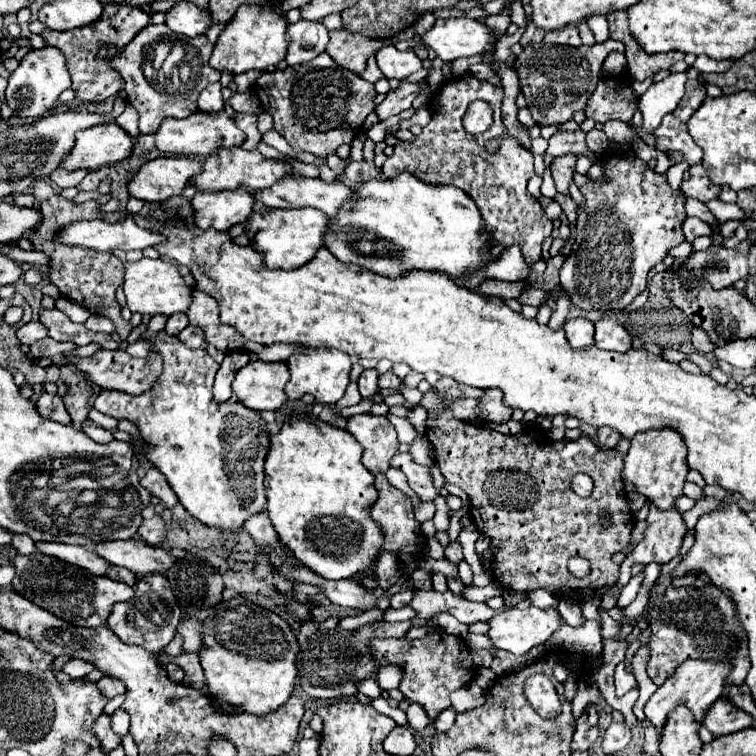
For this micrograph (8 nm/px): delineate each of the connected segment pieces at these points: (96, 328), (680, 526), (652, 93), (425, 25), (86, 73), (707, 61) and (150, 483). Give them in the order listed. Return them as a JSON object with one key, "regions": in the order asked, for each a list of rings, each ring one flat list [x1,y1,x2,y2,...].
{"regions":[[[91,314,89,320,85,322,85,326,87,326,89,330,93,330,93,332,105,332,105,334,113,334,113,332,115,332,111,320,105,318,105,316,97,316,97,314]],[[651,504,649,516,647,516,645,540,639,542,629,552,629,558,621,564,621,576,615,586,621,590,629,582,629,570,631,570,633,562,665,564,671,558,675,558,679,554,685,534,687,534,687,526,677,508,671,508,669,512,661,512,659,508,653,508,653,504]],[[669,74,665,80,655,82,643,96,641,96,641,114,643,114,643,128,647,132,653,132,661,118,677,108,685,94,685,82,687,74]],[[433,14,421,16,421,18,417,20,417,24,413,26,413,28,415,28,415,36,423,36,425,32,429,32,429,30,433,28,433,24,435,24,435,16,433,16]],[[105,4,101,20,97,24,89,24,85,28,75,28,73,32,57,32,57,30,43,30,43,38,47,46,59,48,67,58,67,68,73,80,71,90,75,92,75,98,87,100,87,102,101,102,117,92,123,90,121,76,111,68,111,60,99,60,97,52,103,46,115,46,117,50,123,50,145,26,149,24,149,14,145,10,127,6,127,4]],[[699,56,693,64,693,68,697,68,699,72,725,72,729,66,733,64,733,60,713,60,707,56]],[[150,467,145,476,140,480,140,484,149,492,152,496,160,499,167,508,173,508,177,504,177,496,173,492,165,476,155,467]]]}

